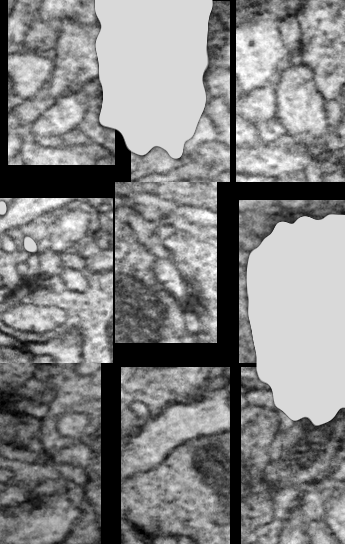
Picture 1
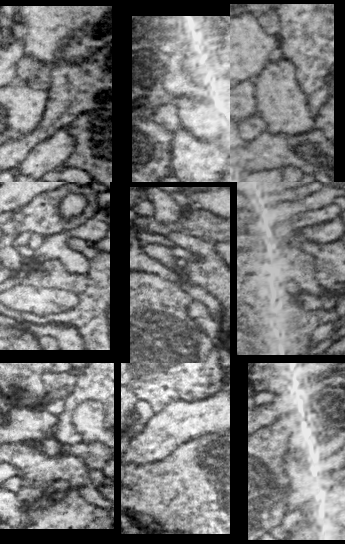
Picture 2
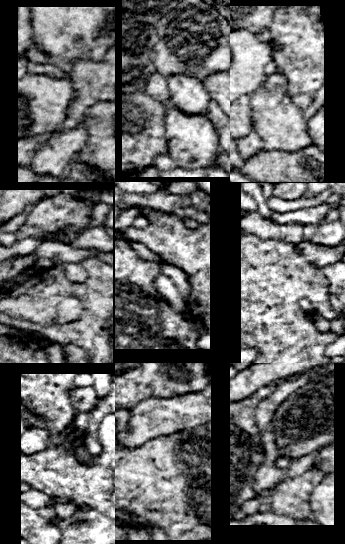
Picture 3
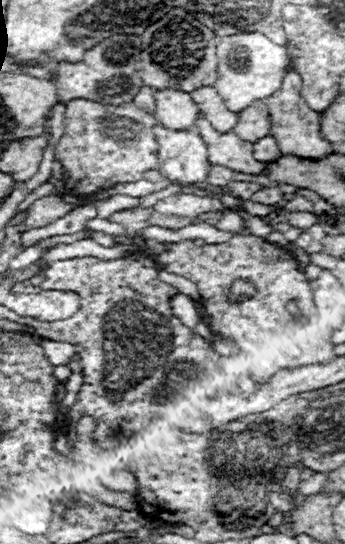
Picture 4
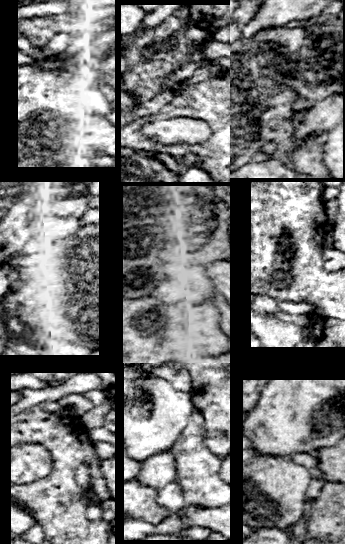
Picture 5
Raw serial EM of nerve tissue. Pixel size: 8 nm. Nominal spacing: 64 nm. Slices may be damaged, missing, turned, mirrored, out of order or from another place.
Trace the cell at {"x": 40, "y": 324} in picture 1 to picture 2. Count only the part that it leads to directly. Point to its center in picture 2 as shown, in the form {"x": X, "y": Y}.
{"x": 23, "y": 298}

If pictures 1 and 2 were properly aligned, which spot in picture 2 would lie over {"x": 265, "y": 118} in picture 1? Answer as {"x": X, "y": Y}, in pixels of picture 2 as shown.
{"x": 243, "y": 111}

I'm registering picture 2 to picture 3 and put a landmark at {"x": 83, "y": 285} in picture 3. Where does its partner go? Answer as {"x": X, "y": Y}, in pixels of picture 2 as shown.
{"x": 82, "y": 275}

